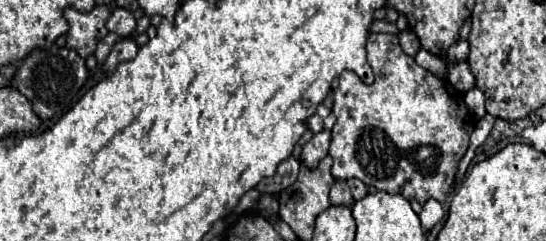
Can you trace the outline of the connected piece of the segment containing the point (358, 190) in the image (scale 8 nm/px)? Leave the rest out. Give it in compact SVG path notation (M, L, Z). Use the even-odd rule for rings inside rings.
M350 179L350 181L348 181L348 185L350 185L352 197L354 197L356 201L360 201L360 199L364 199L364 197L368 195L368 187L366 187L360 179Z

